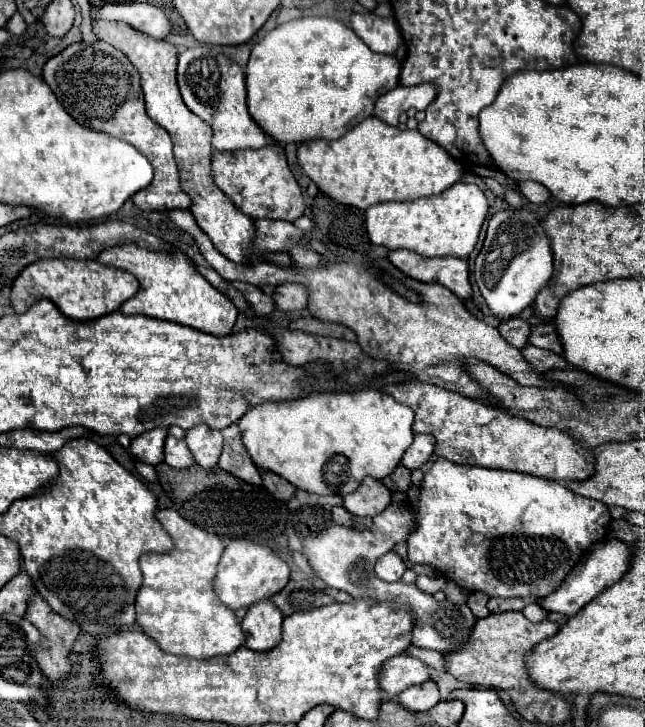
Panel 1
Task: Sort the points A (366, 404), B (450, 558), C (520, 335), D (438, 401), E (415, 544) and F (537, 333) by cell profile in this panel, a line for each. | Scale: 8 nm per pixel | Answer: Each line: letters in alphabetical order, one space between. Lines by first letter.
A
B E
C
D
F

